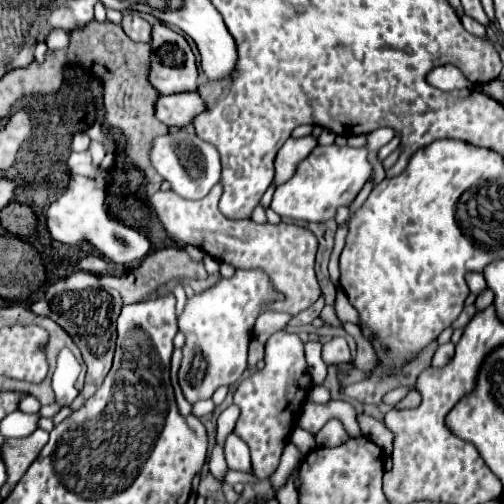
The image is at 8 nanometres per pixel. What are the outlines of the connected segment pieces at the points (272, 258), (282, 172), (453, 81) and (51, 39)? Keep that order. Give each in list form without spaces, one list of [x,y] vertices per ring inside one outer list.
[[[216,185],[212,193],[208,193],[200,201],[188,201],[176,195],[174,191],[158,191],[150,197],[150,205],[154,207],[158,219],[164,229],[186,245],[196,245],[210,257],[232,265],[234,269],[260,269],[268,275],[276,293],[282,293],[284,301],[268,301],[264,305],[268,311],[282,311],[288,315],[298,315],[308,309],[320,297],[320,285],[314,273],[314,257],[318,249],[318,241],[314,233],[306,227],[292,223],[256,223],[252,219],[240,225],[238,221],[226,219],[218,211],[218,201],[222,197],[222,185]]]
[[[306,135],[306,137],[300,137],[300,139],[290,137],[290,139],[282,145],[282,149],[278,151],[278,155],[276,155],[276,163],[274,163],[274,165],[276,165],[276,177],[274,177],[274,181],[280,185],[280,183],[284,183],[288,177],[292,177],[296,165],[298,165],[316,145],[318,145],[318,141],[316,141],[314,135]]]
[[[442,65],[438,69],[432,69],[432,73],[428,75],[428,81],[434,87],[444,89],[444,91],[473,87],[473,84],[458,71],[458,67],[452,67],[452,65]]]
[[[54,29],[54,31],[50,31],[46,45],[48,45],[48,49],[50,49],[50,51],[60,51],[60,49],[68,49],[68,45],[70,45],[68,33],[66,33],[66,31],[60,31],[60,29]]]

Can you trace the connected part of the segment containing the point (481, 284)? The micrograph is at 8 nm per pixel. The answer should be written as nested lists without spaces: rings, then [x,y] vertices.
[[[472,273],[472,275],[468,275],[468,287],[470,287],[470,291],[472,291],[474,295],[480,295],[480,293],[486,289],[486,281],[484,281],[482,275]]]

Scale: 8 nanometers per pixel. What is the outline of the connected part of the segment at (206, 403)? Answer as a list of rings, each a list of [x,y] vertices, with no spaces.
[[[212,399],[199,401],[192,405],[192,415],[201,418],[204,415],[211,414],[215,409]]]

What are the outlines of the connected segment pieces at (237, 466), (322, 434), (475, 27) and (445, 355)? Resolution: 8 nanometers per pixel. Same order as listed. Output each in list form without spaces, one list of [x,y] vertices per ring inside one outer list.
[[[234,433],[226,439],[226,447],[224,447],[224,453],[226,453],[226,461],[228,461],[228,467],[232,471],[242,471],[242,473],[250,473],[250,451],[248,451],[248,445],[236,437]]]
[[[330,419],[318,433],[316,433],[316,441],[318,447],[328,447],[328,445],[340,445],[348,439],[348,433],[344,431],[342,423],[338,419]]]
[[[462,15],[462,23],[464,23],[464,27],[466,27],[472,35],[478,35],[478,37],[484,37],[484,35],[486,35],[486,27],[484,27],[484,25],[480,25],[478,21],[474,21],[472,17]]]
[[[454,343],[440,345],[440,347],[438,347],[438,351],[434,353],[432,365],[438,365],[438,367],[442,367],[442,365],[446,365],[446,363],[452,359],[452,355],[454,355]]]

